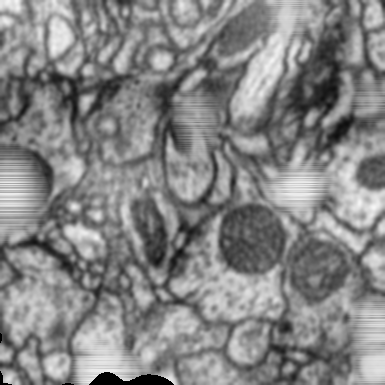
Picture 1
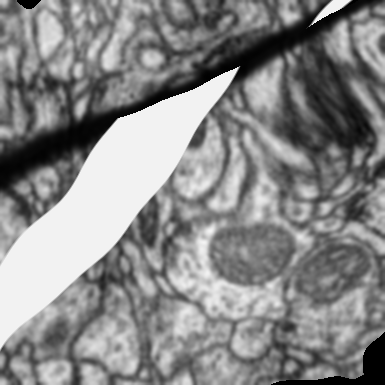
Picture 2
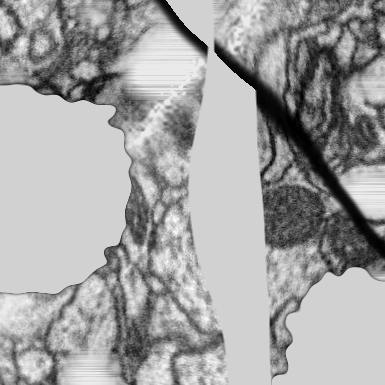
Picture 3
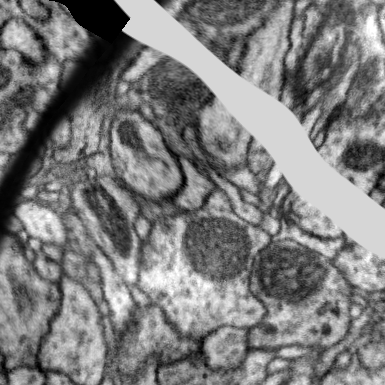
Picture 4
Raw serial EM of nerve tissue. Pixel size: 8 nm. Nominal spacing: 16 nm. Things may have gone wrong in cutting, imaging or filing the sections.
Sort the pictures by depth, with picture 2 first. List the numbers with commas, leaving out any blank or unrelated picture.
2, 1, 4, 3

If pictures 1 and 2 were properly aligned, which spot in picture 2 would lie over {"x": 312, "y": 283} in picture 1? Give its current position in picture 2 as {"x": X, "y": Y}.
{"x": 323, "y": 286}

